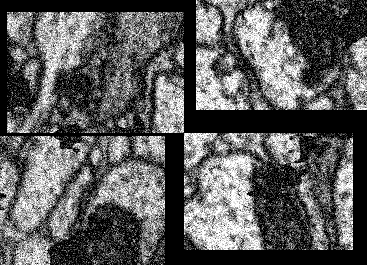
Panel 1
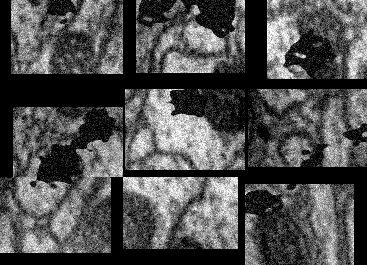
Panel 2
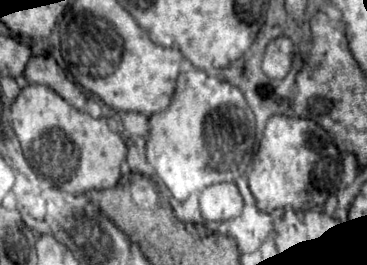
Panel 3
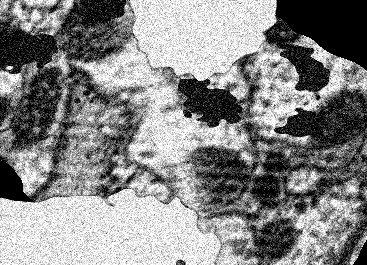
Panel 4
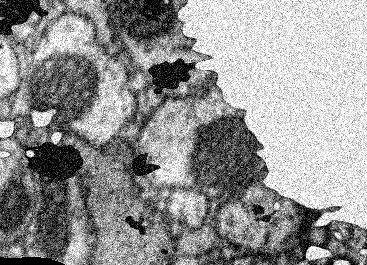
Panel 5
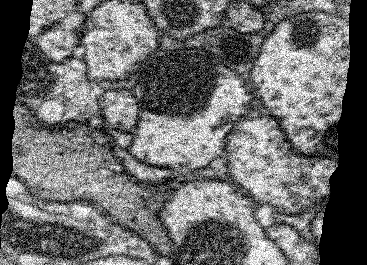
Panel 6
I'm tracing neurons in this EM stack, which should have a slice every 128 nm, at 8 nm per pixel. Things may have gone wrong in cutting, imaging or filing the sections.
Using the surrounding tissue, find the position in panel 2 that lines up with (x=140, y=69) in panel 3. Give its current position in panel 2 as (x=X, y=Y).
(x=160, y=190)

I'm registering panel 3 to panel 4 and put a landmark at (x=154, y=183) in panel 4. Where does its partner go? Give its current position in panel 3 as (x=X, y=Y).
(x=217, y=188)

